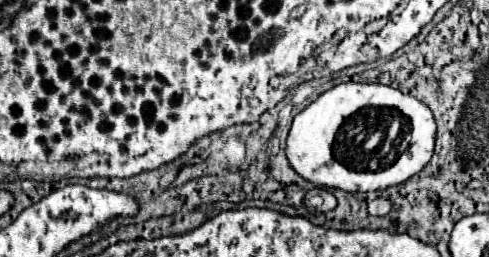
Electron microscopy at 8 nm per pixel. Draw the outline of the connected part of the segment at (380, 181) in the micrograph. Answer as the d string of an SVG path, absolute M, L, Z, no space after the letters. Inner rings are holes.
M338 84L320 94L308 108L304 108L292 122L288 134L286 156L290 166L314 186L336 188L344 192L376 192L390 186L404 184L418 174L432 158L436 142L436 120L430 108L410 94L382 84ZM376 128L382 132L382 142L376 146Z

